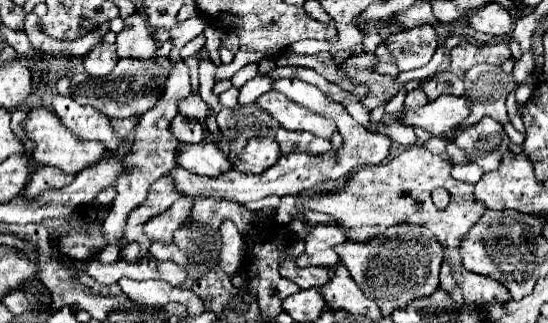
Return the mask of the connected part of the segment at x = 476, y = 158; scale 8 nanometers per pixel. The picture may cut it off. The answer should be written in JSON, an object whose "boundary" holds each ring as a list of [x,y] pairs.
{"boundary":[[[483,117],[477,125],[461,131],[453,143],[483,171],[495,171],[501,163],[501,155],[509,151],[509,137],[503,125],[491,117]]]}

